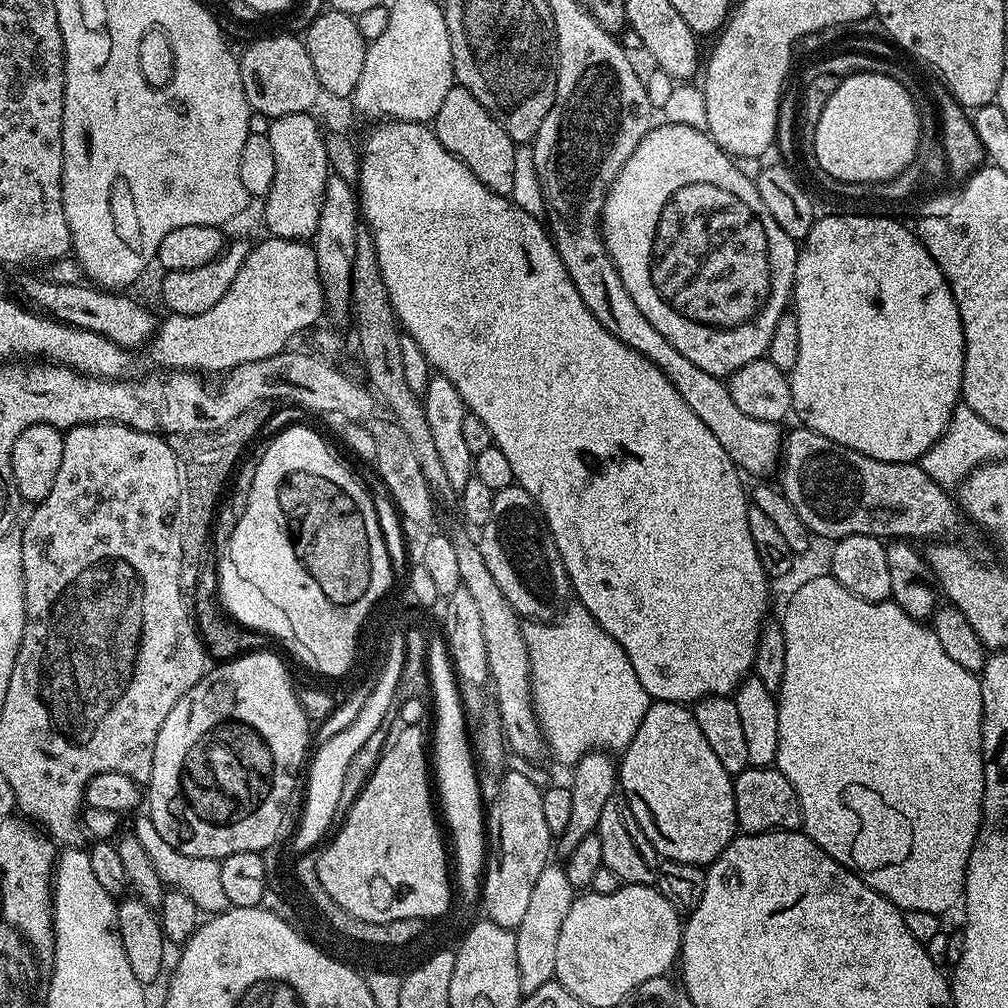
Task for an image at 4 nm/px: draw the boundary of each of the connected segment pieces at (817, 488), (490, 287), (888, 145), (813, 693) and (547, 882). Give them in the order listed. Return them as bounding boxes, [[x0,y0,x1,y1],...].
[[778,426,961,542],[358,120,770,706],[814,71,919,184],[775,574,984,914],[514,862,574,994]]

